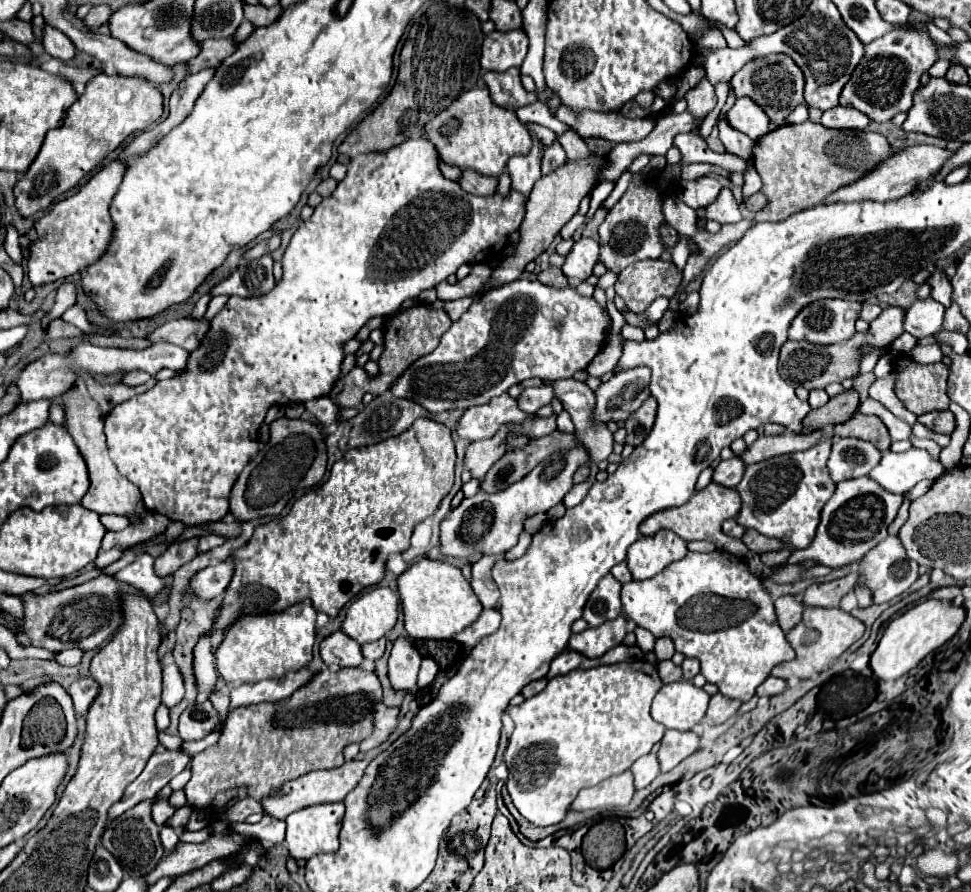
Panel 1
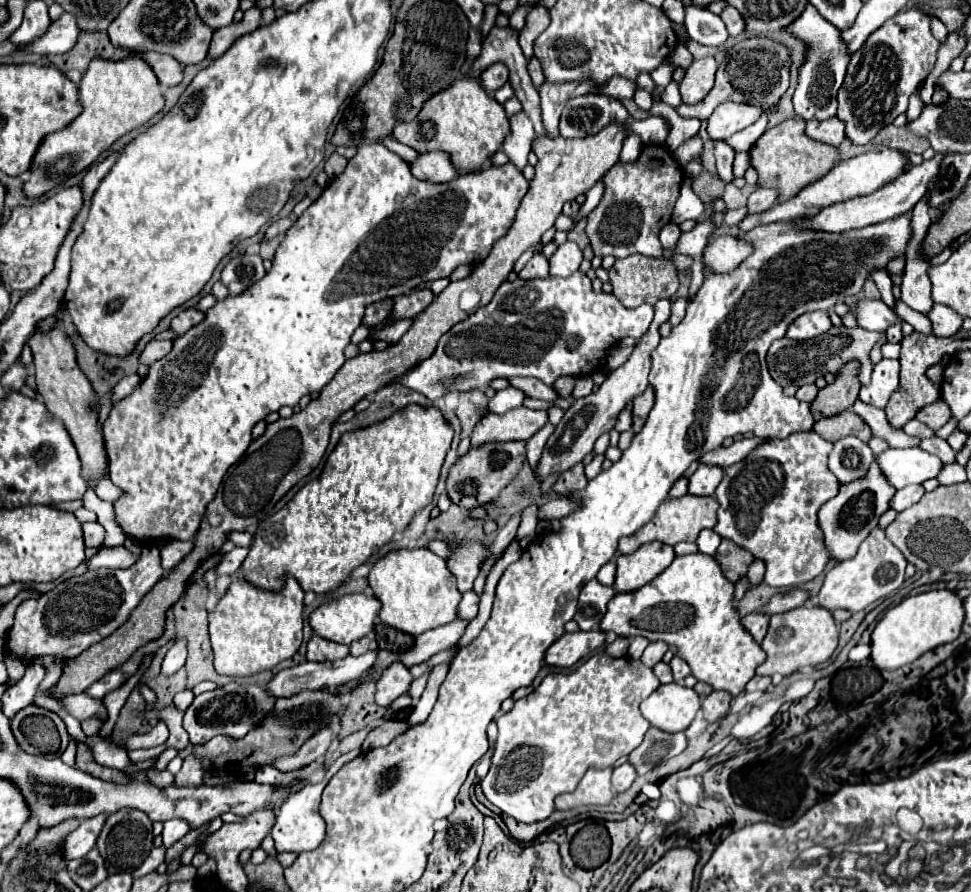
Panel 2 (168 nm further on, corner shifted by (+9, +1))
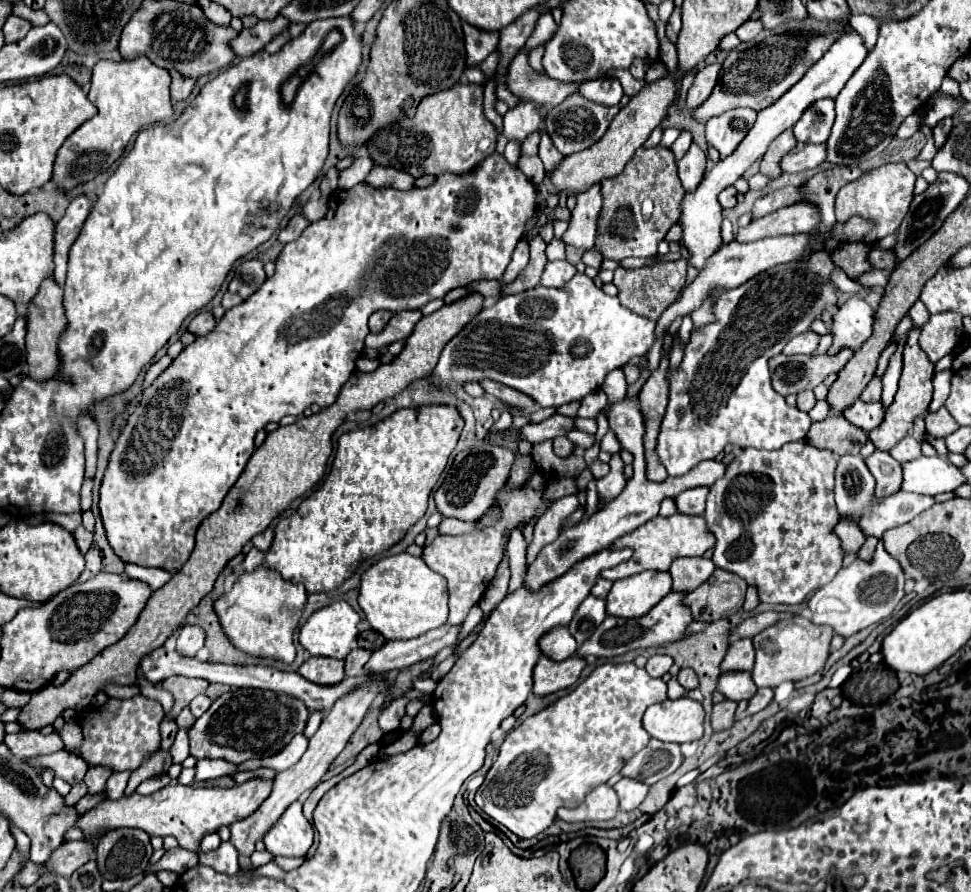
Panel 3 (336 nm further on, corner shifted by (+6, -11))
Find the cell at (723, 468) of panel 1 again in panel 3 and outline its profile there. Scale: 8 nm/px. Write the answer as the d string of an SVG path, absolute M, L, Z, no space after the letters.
M694 487L694 489L686 489L684 493L680 493L676 497L676 505L680 513L702 515L706 507L706 499L708 499L708 487Z

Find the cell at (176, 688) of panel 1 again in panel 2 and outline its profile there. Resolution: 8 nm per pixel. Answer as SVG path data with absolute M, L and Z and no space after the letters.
M175 639L173 647L167 651L167 655L163 659L161 673L163 675L177 673L185 665L185 659L187 659L187 641L185 639Z

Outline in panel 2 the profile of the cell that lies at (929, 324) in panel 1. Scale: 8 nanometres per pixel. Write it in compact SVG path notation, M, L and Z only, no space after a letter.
M861 299L859 303L851 305L851 313L857 319L857 325L867 331L887 331L893 323L903 323L895 311L891 311L883 301L869 301Z

